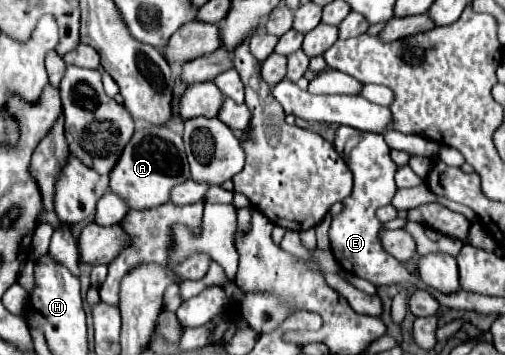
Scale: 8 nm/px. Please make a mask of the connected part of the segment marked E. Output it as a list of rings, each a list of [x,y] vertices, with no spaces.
[[[338,127],[334,137],[334,147],[346,159],[352,175],[354,175],[354,189],[352,195],[346,197],[342,215],[336,215],[330,225],[330,245],[332,253],[338,261],[338,265],[344,271],[350,271],[376,287],[390,285],[390,283],[403,283],[413,277],[406,271],[406,267],[396,261],[392,255],[388,255],[382,247],[380,233],[382,233],[382,221],[376,217],[376,209],[390,205],[392,197],[396,193],[394,173],[396,163],[390,159],[390,149],[380,133],[368,133],[358,131],[352,127]]]

